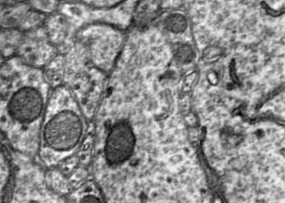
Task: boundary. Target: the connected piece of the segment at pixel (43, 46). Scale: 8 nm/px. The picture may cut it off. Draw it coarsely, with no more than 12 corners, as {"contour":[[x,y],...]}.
{"contour":[[42,25],[24,32],[16,55],[44,68],[57,53]]}

